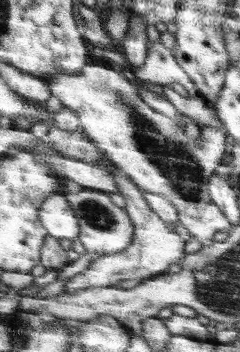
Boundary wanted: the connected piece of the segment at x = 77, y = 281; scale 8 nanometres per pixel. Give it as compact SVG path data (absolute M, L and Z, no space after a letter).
M122 170L109 172L117 181L118 193L126 200L125 210L134 225L134 235L131 244L124 251L117 254L101 254L100 257L90 262L84 271L66 280L64 292L72 293L86 288L102 288L118 284L126 279L146 280L164 273L170 265L181 263L184 257L186 241L168 228L150 208L144 199L143 189L138 187Z

